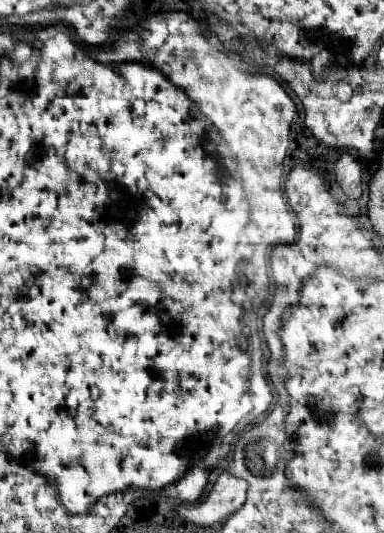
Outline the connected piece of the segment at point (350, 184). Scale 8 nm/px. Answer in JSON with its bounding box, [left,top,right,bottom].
[334,154,362,198]

